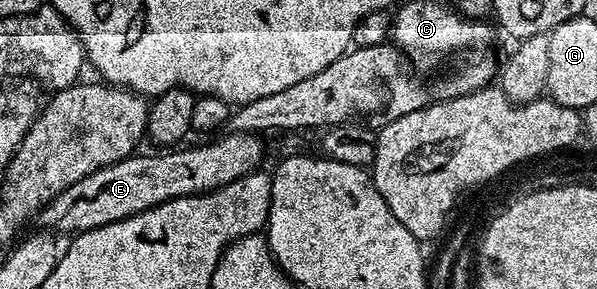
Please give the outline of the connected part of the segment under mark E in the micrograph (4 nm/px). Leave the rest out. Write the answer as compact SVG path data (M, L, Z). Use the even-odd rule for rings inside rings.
M237 131L224 133L216 138L220 137L221 139L216 139L213 143L200 143L197 147L185 146L183 149L168 149L163 153L156 153L160 155L133 153L114 165L106 165L102 169L82 177L82 181L74 181L74 185L70 185L70 189L58 193L58 197L50 200L40 211L39 226L52 233L61 233L60 231L79 233L98 229L102 225L122 221L130 215L137 215L146 209L162 205L166 201L174 201L178 197L205 195L208 191L216 191L219 187L225 187L252 174L261 166L260 162L264 159L264 149L266 153L266 143L260 140L263 138L259 134L251 131Z

